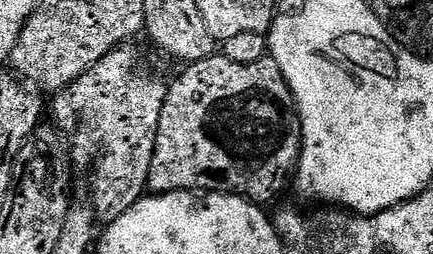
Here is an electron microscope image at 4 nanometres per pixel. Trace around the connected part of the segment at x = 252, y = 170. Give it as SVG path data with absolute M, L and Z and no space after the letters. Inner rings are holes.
M215 54L207 60L199 60L191 63L190 68L178 81L169 85L164 102L164 110L160 114L160 126L156 134L156 150L152 154L152 166L150 167L149 191L154 194L164 192L224 192L232 196L245 196L247 200L259 205L266 206L266 203L277 194L290 172L290 167L299 163L302 155L302 117L299 105L294 99L294 89L286 81L286 75L280 70L277 60L263 58L254 60L251 64L237 64L226 56Z

